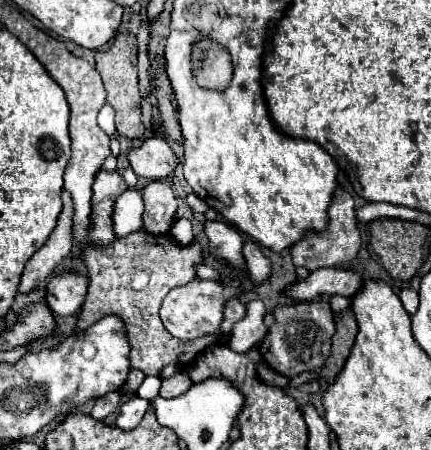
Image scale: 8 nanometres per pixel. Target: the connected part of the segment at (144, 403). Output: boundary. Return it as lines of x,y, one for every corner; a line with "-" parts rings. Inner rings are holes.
137,395
131,397
131,399
127,399
127,401
121,405
121,411
119,411
119,415
117,415
115,425
117,425
119,429
125,429
125,431
135,429
135,427
141,423
147,407
149,407
149,401
147,401
147,399
141,399
141,397
137,397

